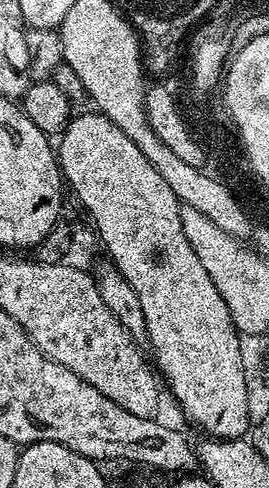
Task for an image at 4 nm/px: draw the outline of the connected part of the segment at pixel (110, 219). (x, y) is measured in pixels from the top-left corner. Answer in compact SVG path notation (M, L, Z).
M97 110L83 111L71 119L57 141L56 155L63 181L69 191L71 188L78 195L79 202L90 211L98 227L98 236L106 247L105 255L114 261L124 278L128 278L132 290L136 290L136 298L140 298L148 344L154 347L153 363L165 387L166 384L170 387L179 410L207 437L215 440L245 437L251 421L248 377L240 356L240 333L232 322L232 314L228 314L228 306L224 306L224 298L220 298L220 290L216 290L212 278L208 278L200 258L196 258L196 250L192 250L184 235L184 222L180 222L182 204L176 194L172 194L172 186L156 174L156 166L144 158L140 146Z

